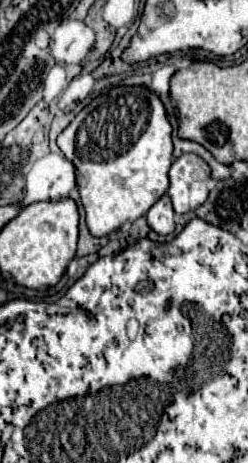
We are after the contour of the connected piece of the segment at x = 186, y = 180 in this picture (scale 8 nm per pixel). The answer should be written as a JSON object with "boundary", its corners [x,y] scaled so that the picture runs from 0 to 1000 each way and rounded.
{"boundary":[[[738,333],[698,350],[681,367],[681,389],[690,402],[673,419],[698,432],[698,449],[714,462],[746,462],[835,432],[835,393],[851,389],[851,363],[810,337]]]}

